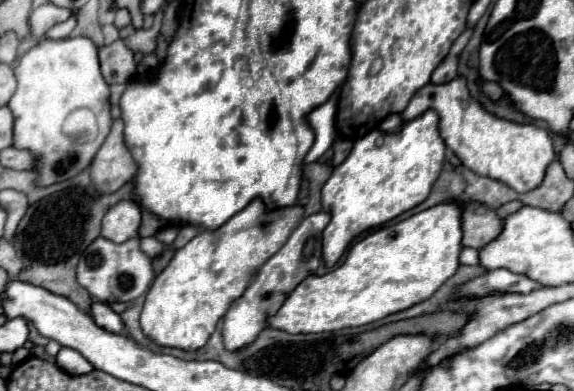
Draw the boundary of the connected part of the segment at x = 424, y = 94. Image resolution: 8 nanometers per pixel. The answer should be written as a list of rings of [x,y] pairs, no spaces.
[[[455,76],[455,80],[443,84],[423,86],[411,98],[409,106],[401,112],[401,118],[413,120],[427,110],[435,110],[439,114],[441,138],[467,170],[499,180],[517,192],[531,192],[539,184],[543,184],[547,168],[555,160],[553,140],[549,132],[533,124],[515,124],[509,120],[501,120],[495,114],[487,112],[483,104],[479,104],[469,94],[465,76]]]

